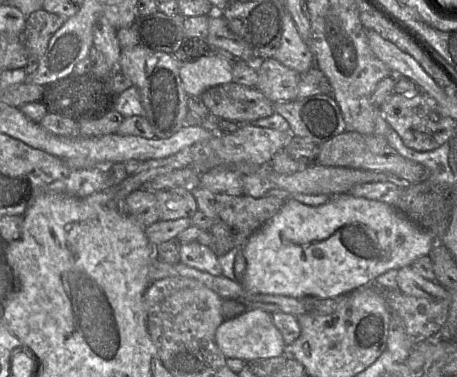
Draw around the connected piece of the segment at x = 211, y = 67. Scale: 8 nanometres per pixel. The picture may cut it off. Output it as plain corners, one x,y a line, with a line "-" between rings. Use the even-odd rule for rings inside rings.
205,55
193,62
180,64
179,75
184,90
190,96
201,96
211,87
233,82
231,62
222,56
216,55

